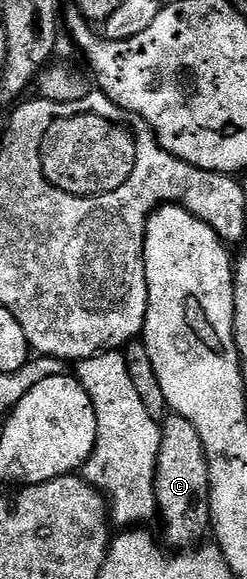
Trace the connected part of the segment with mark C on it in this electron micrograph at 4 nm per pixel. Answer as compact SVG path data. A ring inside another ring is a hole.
M171 413L161 423L162 439L154 477L156 514L162 517L160 538L170 548L190 548L201 543L211 529L210 520L210 469L200 436L188 420ZM194 542L194 543L193 543ZM170 545L170 546L168 546Z

